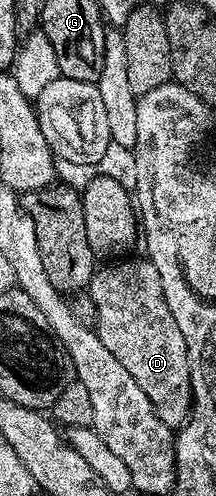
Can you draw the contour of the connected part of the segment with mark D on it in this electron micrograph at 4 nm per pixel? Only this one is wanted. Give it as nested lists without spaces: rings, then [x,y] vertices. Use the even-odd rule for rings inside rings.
[[[139,256],[135,262],[115,261],[103,268],[95,269],[88,286],[98,286],[102,282],[102,294],[90,294],[94,302],[102,302],[102,314],[110,314],[110,322],[106,322],[106,334],[98,334],[100,340],[110,338],[110,330],[114,330],[114,322],[118,322],[118,330],[114,330],[114,338],[118,338],[118,346],[114,342],[105,342],[104,348],[108,352],[118,350],[116,360],[124,364],[128,376],[144,388],[144,396],[152,400],[156,416],[164,420],[172,428],[181,428],[192,413],[192,399],[190,397],[190,369],[188,368],[188,348],[184,344],[184,332],[176,324],[168,304],[164,300],[164,288],[160,284],[160,272],[145,257]]]

